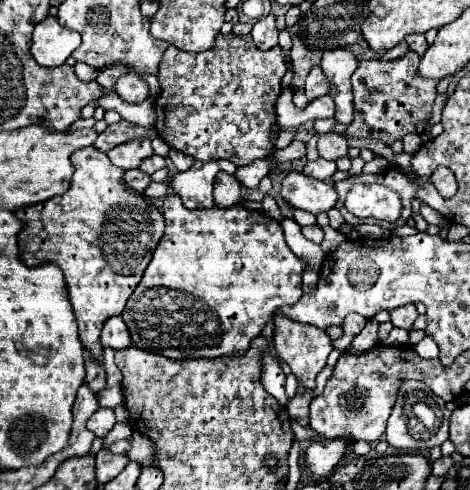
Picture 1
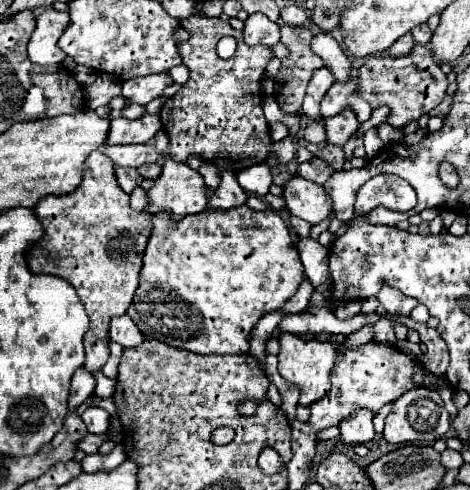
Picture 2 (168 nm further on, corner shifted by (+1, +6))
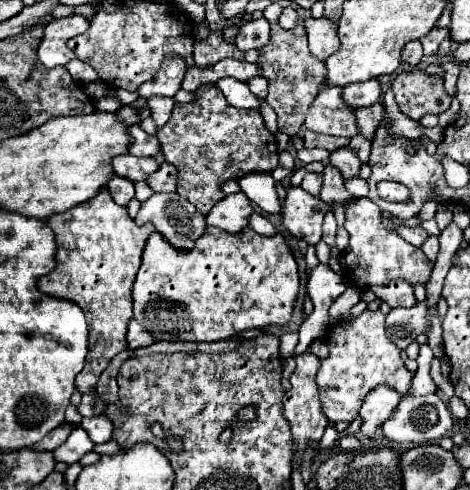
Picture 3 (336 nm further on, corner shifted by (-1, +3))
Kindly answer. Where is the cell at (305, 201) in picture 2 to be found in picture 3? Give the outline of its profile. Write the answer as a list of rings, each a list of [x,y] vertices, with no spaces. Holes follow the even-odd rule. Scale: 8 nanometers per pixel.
[[[290,188],[282,208],[284,228],[298,240],[306,240],[316,246],[322,238],[322,218],[328,212],[328,204],[306,190]]]

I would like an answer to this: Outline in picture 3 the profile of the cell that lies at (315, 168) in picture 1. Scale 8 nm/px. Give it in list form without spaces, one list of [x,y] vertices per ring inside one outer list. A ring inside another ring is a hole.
[[[308,172],[300,184],[306,192],[310,192],[312,196],[318,196],[320,188],[322,188],[322,174],[314,174],[314,172]]]

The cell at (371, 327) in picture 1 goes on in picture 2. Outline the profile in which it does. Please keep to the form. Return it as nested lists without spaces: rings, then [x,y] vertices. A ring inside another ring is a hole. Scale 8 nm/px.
[[[378,319],[374,325],[374,341],[376,343],[386,343],[386,345],[394,345],[396,343],[396,335],[394,335],[394,329],[390,325],[388,319]]]

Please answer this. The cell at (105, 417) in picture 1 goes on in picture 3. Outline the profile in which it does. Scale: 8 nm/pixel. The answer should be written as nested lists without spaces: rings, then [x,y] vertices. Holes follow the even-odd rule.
[[[106,414],[92,416],[92,418],[82,418],[80,426],[88,432],[88,436],[94,444],[104,444],[112,438],[112,422]]]

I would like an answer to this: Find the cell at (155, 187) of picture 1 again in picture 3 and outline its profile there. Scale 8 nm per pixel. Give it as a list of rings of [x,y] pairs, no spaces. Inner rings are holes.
[[[102,188],[92,200],[48,218],[48,226],[54,230],[58,244],[56,268],[40,278],[38,288],[48,296],[78,304],[86,314],[90,336],[86,366],[76,376],[76,390],[80,394],[92,392],[108,362],[128,348],[126,328],[132,320],[132,286],[142,262],[146,240],[154,232],[152,224],[138,226],[132,220],[138,210],[140,202],[136,198],[124,208],[112,200],[106,188]]]

